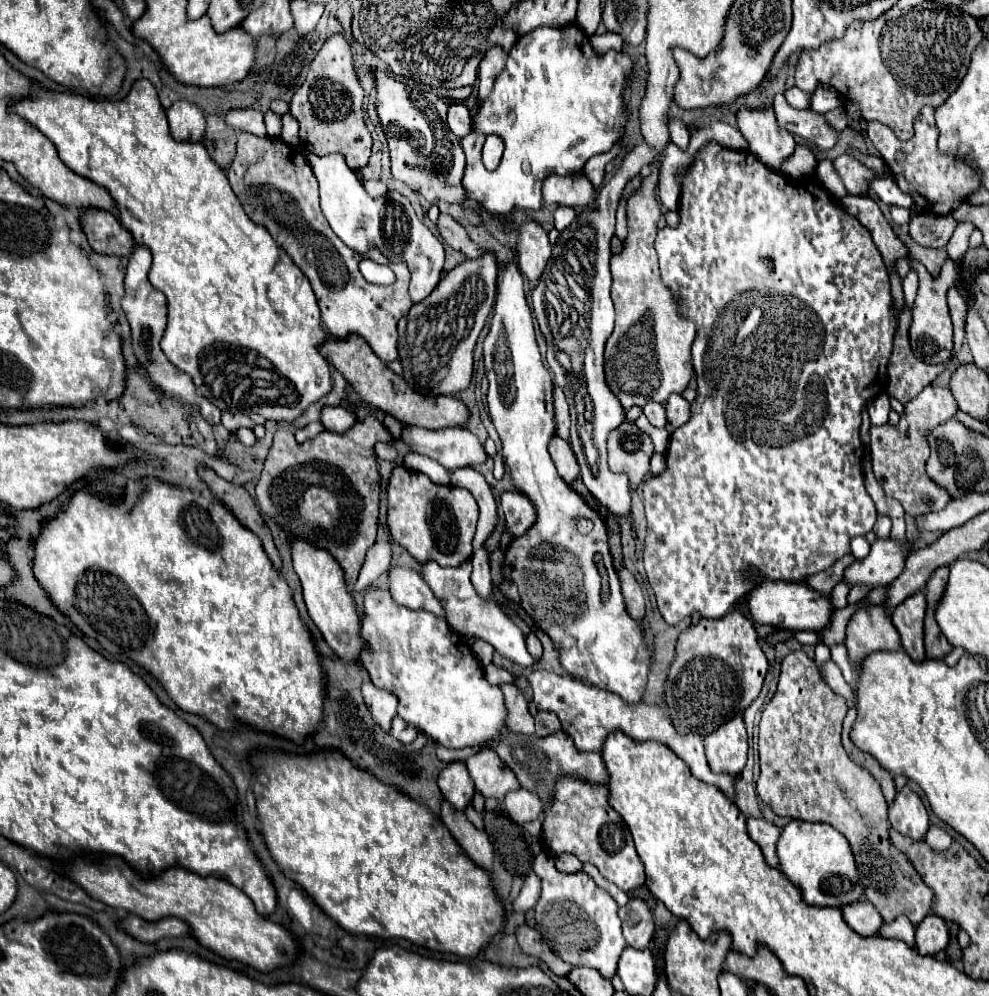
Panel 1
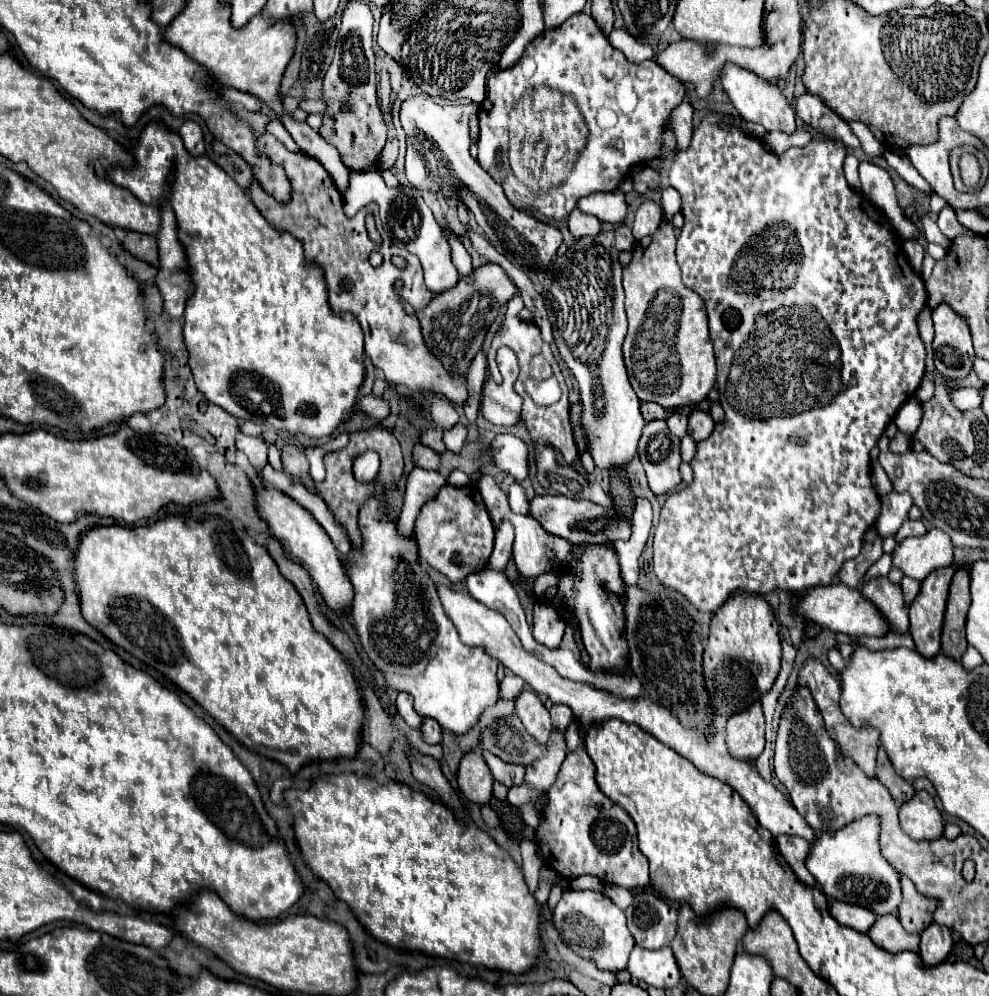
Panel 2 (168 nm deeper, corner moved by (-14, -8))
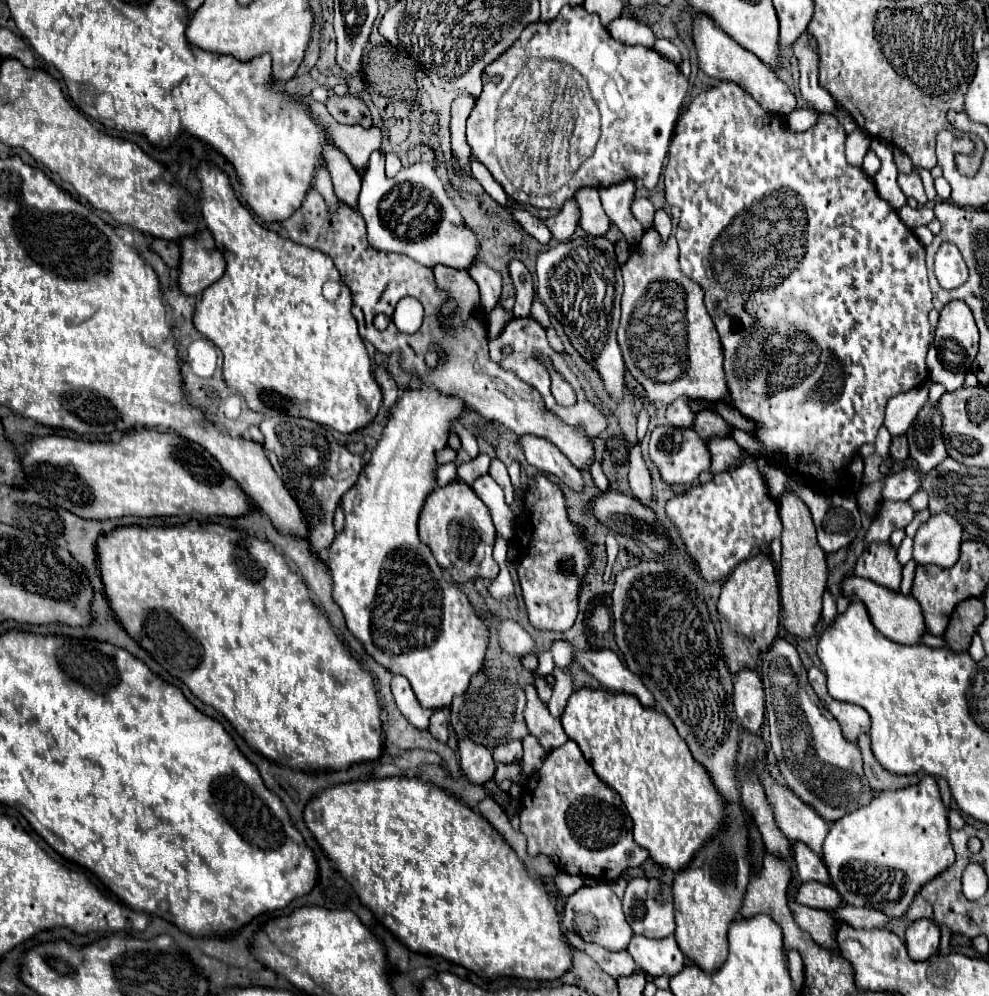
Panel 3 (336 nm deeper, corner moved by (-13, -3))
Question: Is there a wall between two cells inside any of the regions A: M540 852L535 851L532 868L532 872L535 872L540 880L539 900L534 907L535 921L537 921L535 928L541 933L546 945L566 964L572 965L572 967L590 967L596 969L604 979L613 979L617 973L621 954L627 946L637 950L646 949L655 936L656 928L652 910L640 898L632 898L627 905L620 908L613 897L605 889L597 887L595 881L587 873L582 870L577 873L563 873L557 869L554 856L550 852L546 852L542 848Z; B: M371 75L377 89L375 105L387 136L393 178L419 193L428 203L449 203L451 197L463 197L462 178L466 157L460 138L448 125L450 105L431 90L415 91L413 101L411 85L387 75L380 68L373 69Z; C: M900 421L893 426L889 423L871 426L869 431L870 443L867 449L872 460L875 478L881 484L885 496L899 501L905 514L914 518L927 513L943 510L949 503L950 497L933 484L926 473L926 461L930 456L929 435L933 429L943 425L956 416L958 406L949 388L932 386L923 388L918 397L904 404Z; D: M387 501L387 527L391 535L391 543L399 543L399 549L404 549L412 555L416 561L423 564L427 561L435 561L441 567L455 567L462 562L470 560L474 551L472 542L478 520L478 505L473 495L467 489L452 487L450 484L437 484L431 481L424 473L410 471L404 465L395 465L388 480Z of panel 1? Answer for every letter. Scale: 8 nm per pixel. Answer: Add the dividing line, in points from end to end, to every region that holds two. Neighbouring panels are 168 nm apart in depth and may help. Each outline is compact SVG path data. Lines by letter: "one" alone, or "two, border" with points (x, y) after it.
A: two, border (619, 907), (617, 914), (621, 922), (622, 937), (628, 945)
B: one
C: one
D: one

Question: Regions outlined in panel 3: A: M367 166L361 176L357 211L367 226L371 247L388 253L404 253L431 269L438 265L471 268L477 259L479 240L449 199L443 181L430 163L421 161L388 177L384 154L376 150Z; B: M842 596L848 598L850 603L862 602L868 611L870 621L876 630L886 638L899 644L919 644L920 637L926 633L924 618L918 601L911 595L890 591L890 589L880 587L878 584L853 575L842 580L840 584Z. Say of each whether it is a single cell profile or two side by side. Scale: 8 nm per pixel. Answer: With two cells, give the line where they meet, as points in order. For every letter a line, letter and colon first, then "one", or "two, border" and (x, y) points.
A: one
B: one

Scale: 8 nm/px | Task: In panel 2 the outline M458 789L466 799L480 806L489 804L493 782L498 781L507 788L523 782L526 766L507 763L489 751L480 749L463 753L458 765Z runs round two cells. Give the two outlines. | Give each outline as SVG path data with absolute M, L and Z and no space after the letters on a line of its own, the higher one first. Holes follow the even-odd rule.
M480 749L463 753L455 773L466 799L480 806L489 804L494 780Z
M481 751L491 770L494 781L502 783L507 788L513 788L515 785L523 782L526 774L526 766L521 764L507 763L493 755L489 751Z

